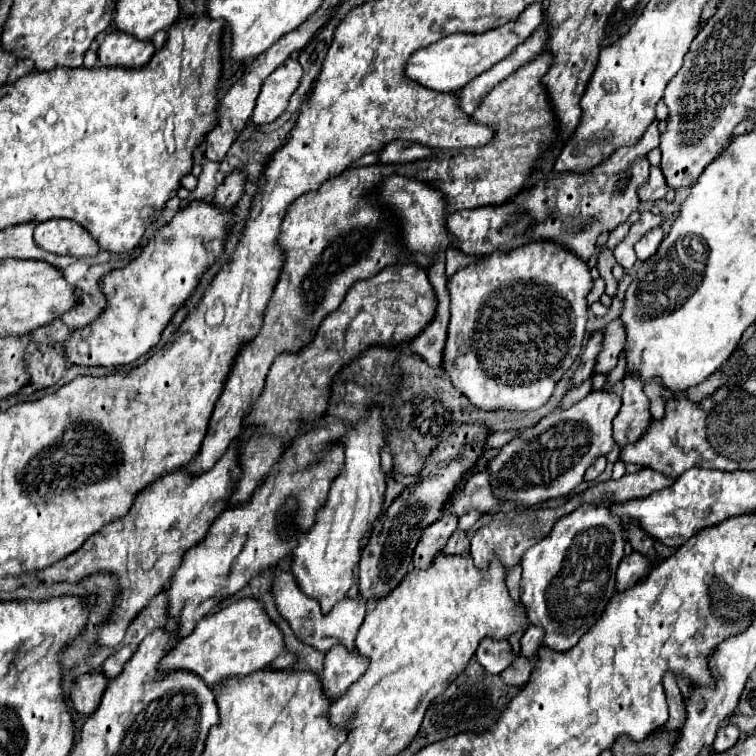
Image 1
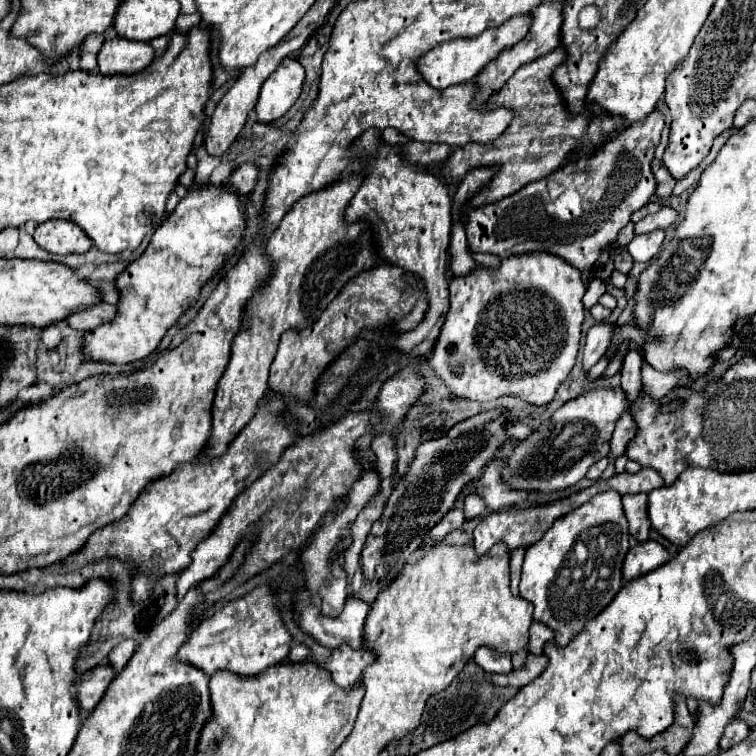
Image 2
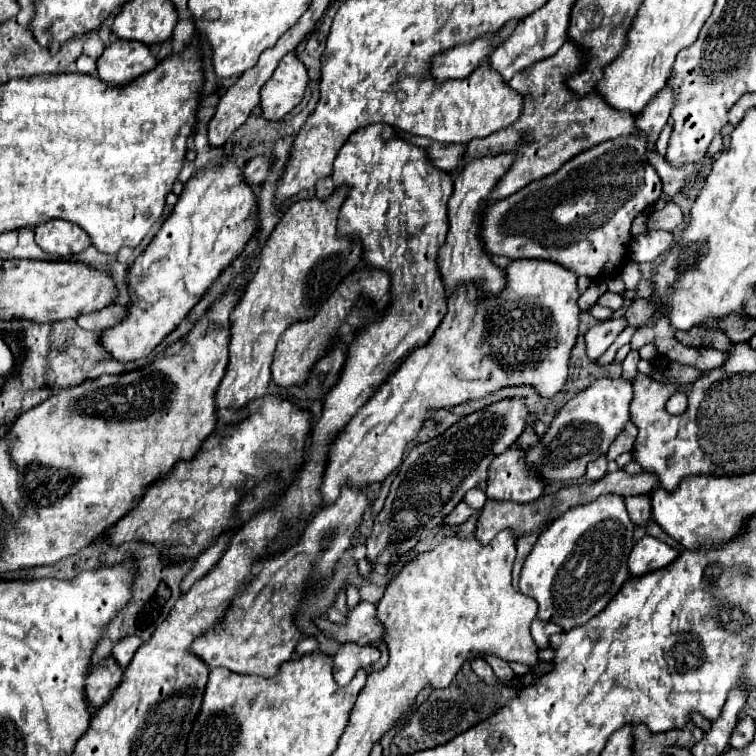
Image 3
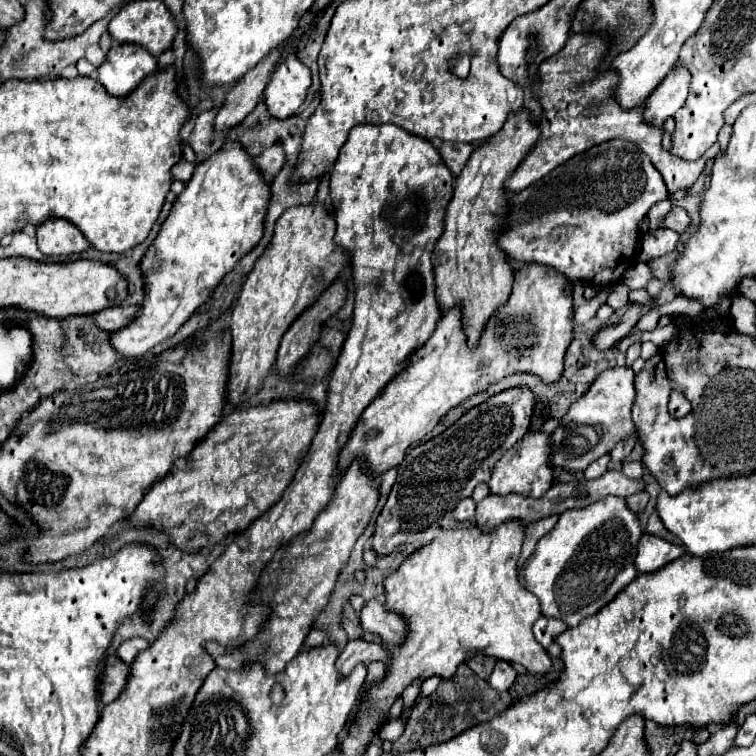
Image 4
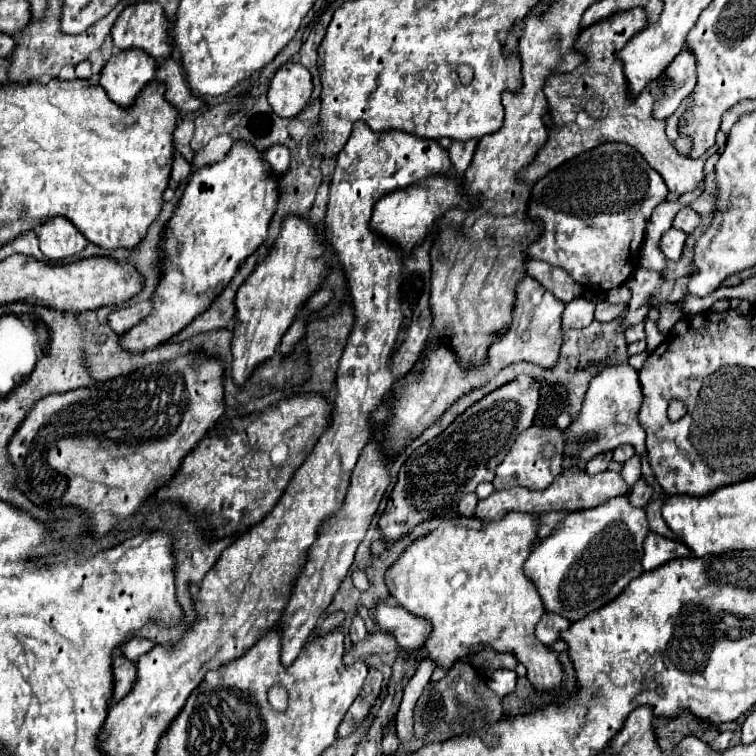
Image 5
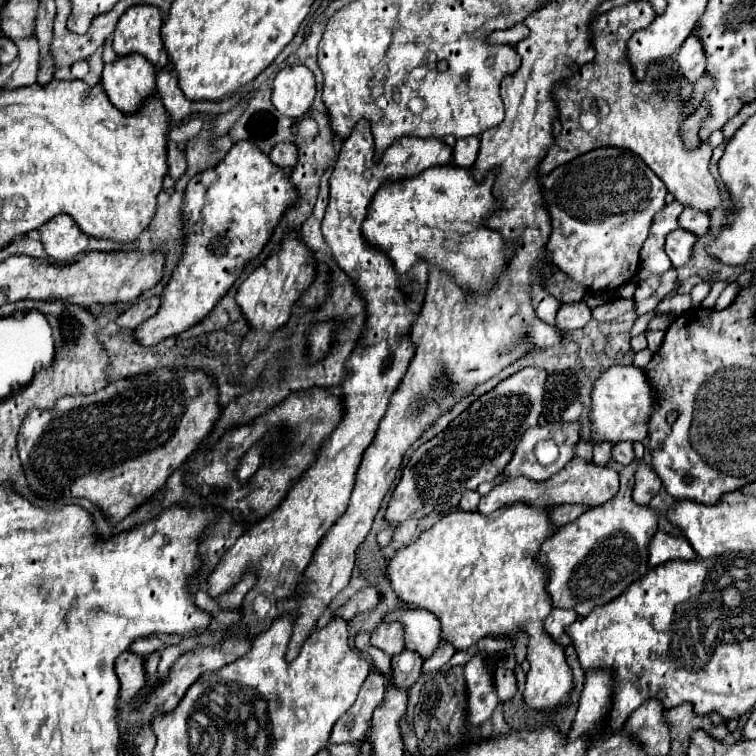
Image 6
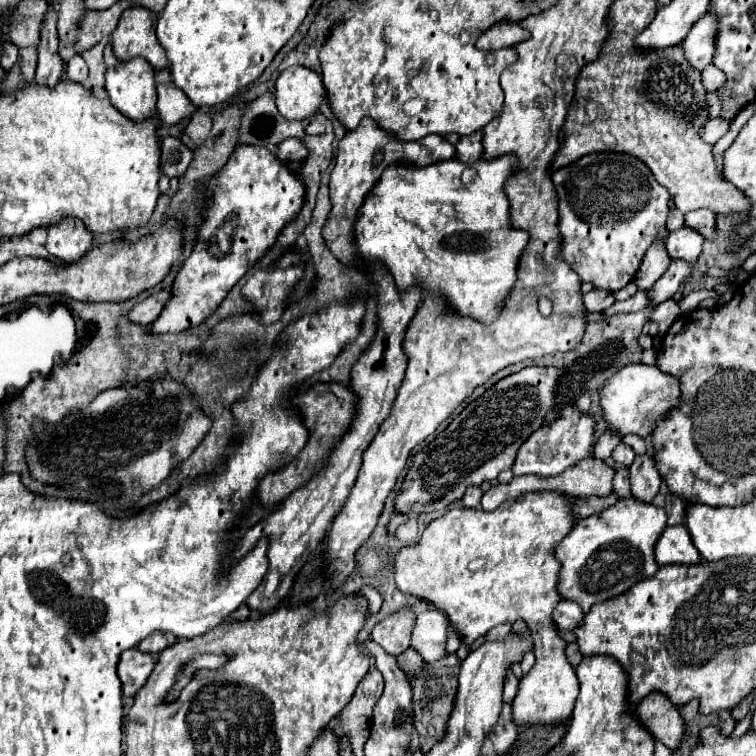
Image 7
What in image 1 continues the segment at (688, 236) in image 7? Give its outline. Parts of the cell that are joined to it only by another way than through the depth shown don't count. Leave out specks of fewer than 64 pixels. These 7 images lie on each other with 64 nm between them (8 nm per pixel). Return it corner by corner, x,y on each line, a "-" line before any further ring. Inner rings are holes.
654,228
654,230
650,230
648,234
644,234
644,236
634,244
634,252
636,252
638,260
640,260
640,262
646,262
650,256
654,256
656,250
658,250
658,246
660,246
660,242
662,242
662,238
664,238
662,228

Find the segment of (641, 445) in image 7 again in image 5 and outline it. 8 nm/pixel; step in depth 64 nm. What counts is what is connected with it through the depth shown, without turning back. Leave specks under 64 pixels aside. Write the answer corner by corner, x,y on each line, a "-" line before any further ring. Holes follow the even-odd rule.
634,454
634,456
622,466
622,478
632,487
639,480
641,475
641,456
640,454
-
624,494
608,500
608,504
568,514
550,536
534,546
524,570
534,580
546,610
576,622
614,600
644,572
642,544
648,534
646,510
634,508

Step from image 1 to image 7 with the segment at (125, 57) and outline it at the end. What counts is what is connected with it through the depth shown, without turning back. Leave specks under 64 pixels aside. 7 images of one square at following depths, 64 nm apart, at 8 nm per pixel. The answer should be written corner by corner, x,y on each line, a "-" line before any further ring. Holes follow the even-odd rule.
130,60
128,64
118,64
106,70
106,92
112,106
130,120
148,120
156,116
156,86
154,68
146,60

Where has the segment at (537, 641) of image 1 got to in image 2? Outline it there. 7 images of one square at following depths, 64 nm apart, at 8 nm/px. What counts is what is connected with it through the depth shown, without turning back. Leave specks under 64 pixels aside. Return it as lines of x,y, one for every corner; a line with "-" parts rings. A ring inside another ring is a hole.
534,622
530,626
530,652
532,654
542,654
544,650
544,644
554,638
554,630
548,628
546,624
540,624
540,622

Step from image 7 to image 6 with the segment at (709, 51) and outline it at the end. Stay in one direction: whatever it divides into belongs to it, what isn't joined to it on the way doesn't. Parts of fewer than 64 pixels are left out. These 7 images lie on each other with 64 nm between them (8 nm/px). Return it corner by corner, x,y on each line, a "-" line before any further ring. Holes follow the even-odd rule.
690,34
684,40
680,52
676,54
676,60
682,66
682,74
688,80
696,82
700,78
700,74
704,74
704,70
706,70
706,54
704,54
704,44
702,44
700,36

